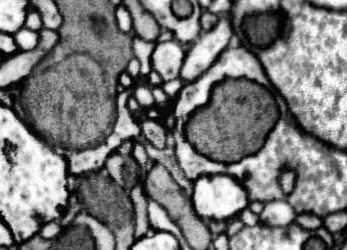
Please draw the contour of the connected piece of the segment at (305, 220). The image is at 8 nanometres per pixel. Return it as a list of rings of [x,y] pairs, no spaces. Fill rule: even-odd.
[[[299,214],[295,222],[299,226],[303,226],[303,228],[307,228],[307,230],[317,230],[323,224],[323,220],[319,216],[315,216],[315,214]]]

